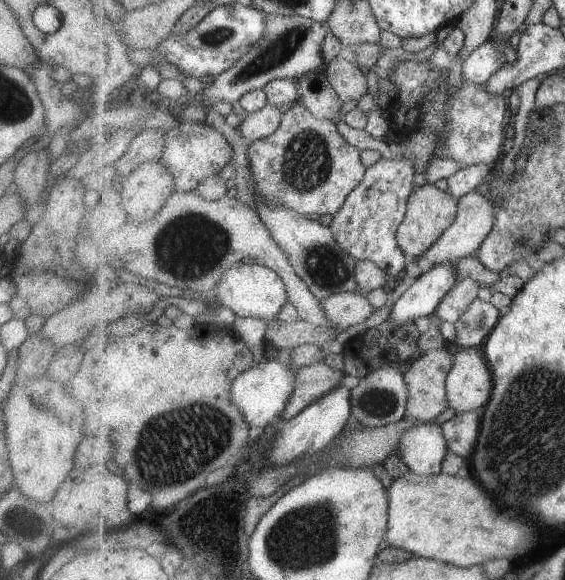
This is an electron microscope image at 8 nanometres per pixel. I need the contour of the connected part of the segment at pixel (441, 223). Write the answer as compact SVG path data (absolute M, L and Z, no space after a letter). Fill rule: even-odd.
M425 184L416 188L408 201L408 211L405 221L397 231L397 239L401 249L413 259L427 253L434 243L456 222L458 202L451 192L443 191L435 184Z

